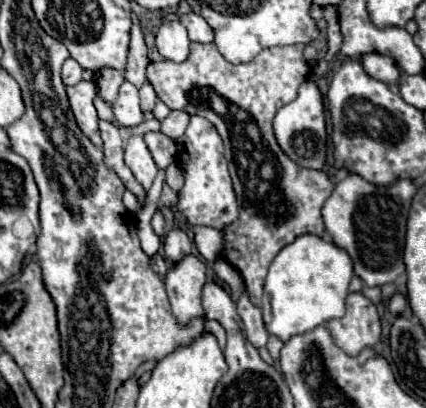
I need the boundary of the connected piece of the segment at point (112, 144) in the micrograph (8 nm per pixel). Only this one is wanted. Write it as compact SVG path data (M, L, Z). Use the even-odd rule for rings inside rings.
M99 121L99 133L101 133L101 139L103 139L103 155L105 155L103 161L105 161L107 169L115 171L121 177L125 187L137 197L139 207L143 207L147 191L141 187L141 183L137 183L133 179L133 173L129 171L129 167L125 167L121 131L117 127L113 127L109 121Z

